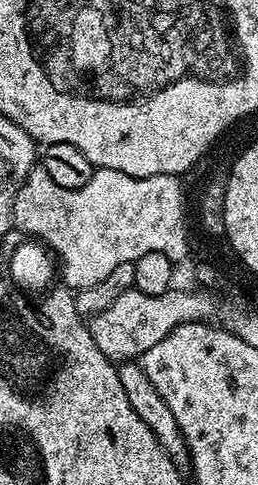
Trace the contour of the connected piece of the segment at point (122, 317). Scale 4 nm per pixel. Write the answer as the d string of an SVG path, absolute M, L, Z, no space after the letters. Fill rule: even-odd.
M171 287L160 295L144 295L139 289L133 288L124 291L118 297L109 298L106 304L110 305L104 306L94 318L89 318L88 321L90 334L96 341L96 347L100 347L100 351L104 351L104 355L115 363L121 363L127 359L138 359L148 351L148 347L156 347L156 343L164 339L164 335L168 335L176 326L193 321L206 323L213 318L210 316L217 311L218 307L210 298L213 296L209 292L189 293L186 289L178 288Z

